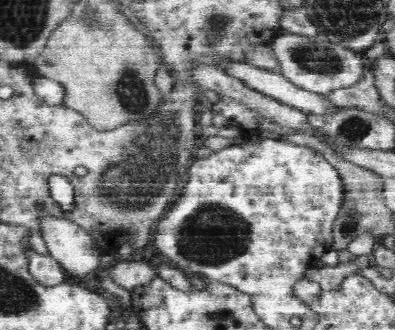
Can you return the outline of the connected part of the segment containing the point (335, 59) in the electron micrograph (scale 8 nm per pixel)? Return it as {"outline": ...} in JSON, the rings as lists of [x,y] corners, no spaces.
{"outline":[[[279,32],[270,43],[281,65],[281,75],[296,87],[315,94],[330,94],[354,86],[364,77],[366,60],[363,54],[332,44],[323,34],[316,37]]]}

